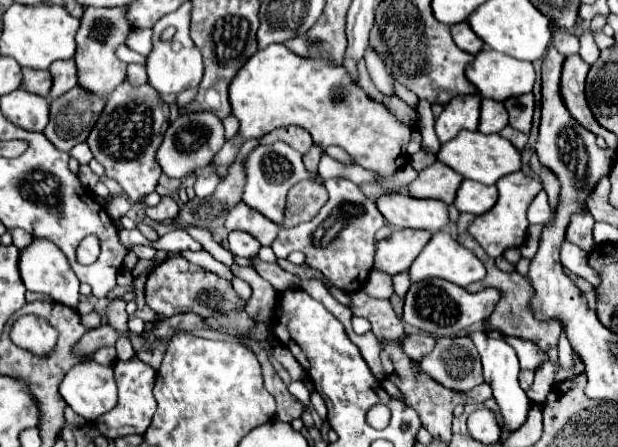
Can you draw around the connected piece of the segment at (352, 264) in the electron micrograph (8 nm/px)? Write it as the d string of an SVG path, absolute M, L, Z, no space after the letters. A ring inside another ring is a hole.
M330 178L324 182L324 186L330 194L330 200L322 206L320 214L306 224L280 228L280 246L286 246L286 252L302 250L306 254L306 264L320 270L336 288L352 294L362 290L364 282L368 280L376 242L374 234L384 226L384 216L354 182L344 178Z

